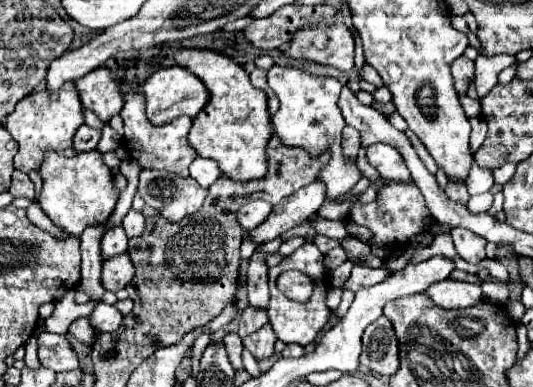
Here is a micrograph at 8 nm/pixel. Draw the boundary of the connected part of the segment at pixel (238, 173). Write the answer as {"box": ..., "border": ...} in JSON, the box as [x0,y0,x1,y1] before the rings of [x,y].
{"box":[176,49,272,181],"border":[[[176,49],[176,65],[188,69],[210,93],[204,109],[192,119],[188,133],[190,145],[200,157],[216,159],[220,171],[236,181],[260,179],[266,175],[266,143],[272,135],[270,117],[266,107],[266,93],[250,83],[248,73],[242,65],[220,51],[210,49]]]}

